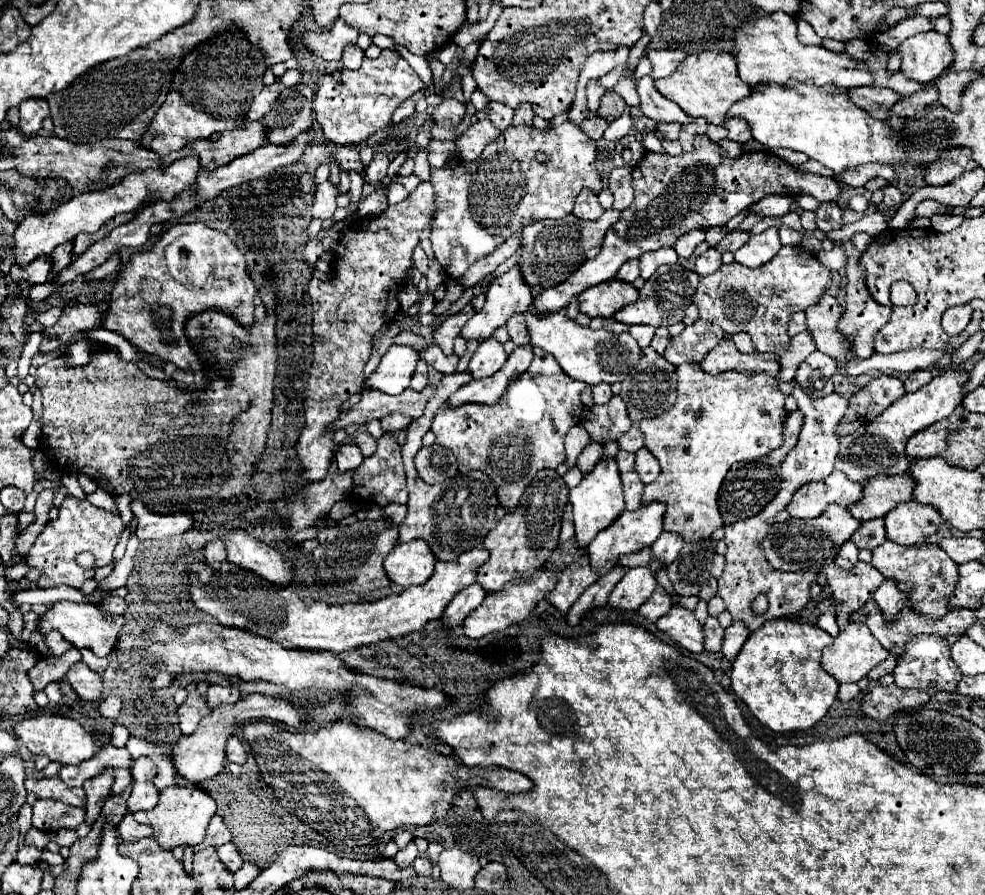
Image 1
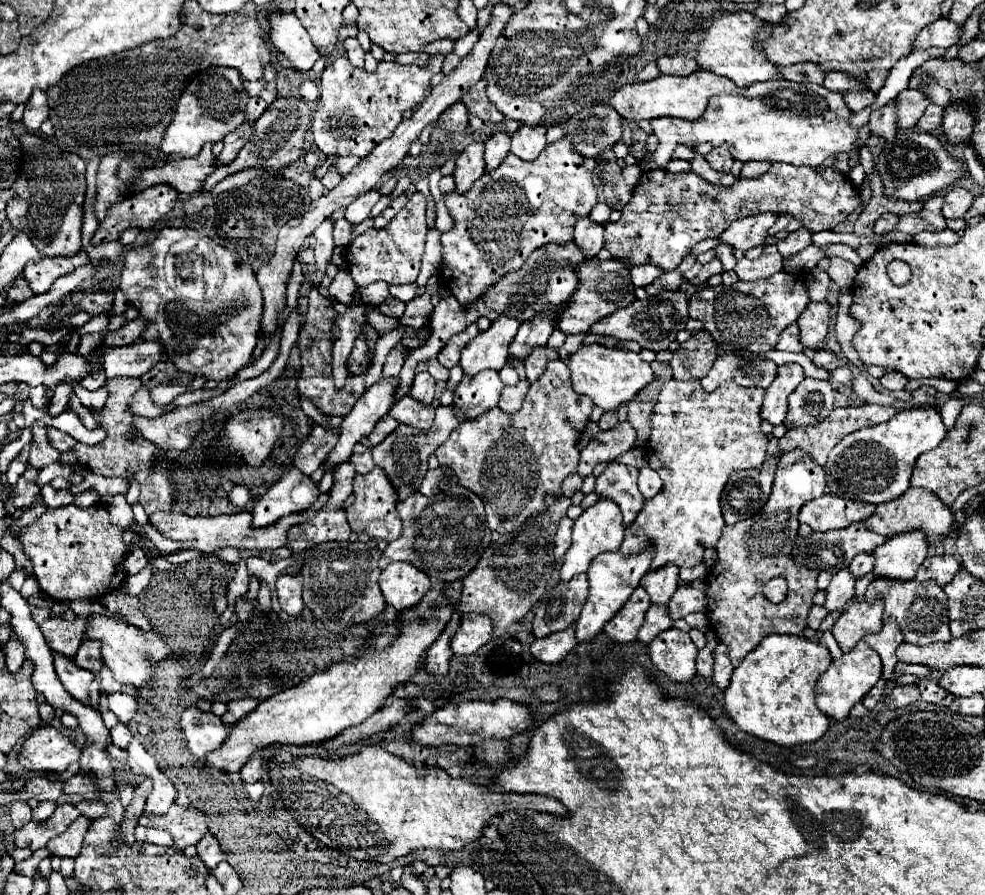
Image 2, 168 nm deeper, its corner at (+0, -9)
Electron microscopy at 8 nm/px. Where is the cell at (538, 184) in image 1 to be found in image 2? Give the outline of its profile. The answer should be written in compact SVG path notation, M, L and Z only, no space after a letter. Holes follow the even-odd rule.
M563 137L547 145L539 159L531 163L509 153L495 171L477 179L469 193L459 195L453 191L443 201L455 227L441 235L441 279L453 297L467 307L491 283L497 283L511 271L519 271L531 251L547 243L569 243L577 219L587 217L597 203L597 191L591 173L583 165L583 157Z

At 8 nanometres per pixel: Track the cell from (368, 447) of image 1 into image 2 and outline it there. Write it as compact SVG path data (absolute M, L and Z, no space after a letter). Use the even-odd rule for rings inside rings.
M357 443L355 445L355 451L351 455L351 463L355 465L355 471L357 473L361 473L361 475L369 473L375 467L375 463L371 459L371 447L369 445L363 445L363 443Z

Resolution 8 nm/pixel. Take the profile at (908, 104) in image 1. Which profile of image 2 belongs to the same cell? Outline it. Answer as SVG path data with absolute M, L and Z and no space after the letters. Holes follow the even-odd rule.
M931 105L927 107L927 111L923 113L923 117L917 123L917 131L921 133L931 133L935 129L939 129L943 125L943 109L939 105Z

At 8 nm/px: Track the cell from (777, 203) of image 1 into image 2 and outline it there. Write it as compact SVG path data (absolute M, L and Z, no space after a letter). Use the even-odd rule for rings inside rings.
M771 213L737 219L735 223L731 223L731 227L727 231L723 231L723 235L719 235L719 241L737 251L747 251L747 249L759 247L765 243L765 237L775 221L777 221L777 217Z

